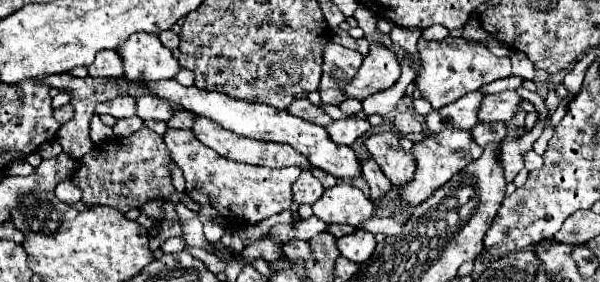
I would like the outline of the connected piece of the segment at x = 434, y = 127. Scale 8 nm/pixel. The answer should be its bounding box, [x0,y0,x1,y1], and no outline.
[426,90,486,134]

